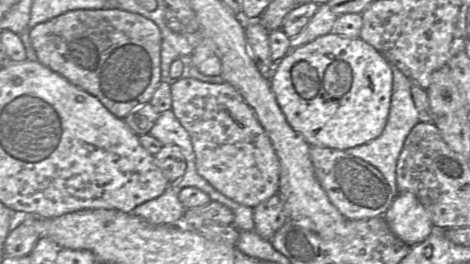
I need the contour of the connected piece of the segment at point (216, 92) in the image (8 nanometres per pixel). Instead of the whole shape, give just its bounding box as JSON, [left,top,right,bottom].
[171,76,280,207]

